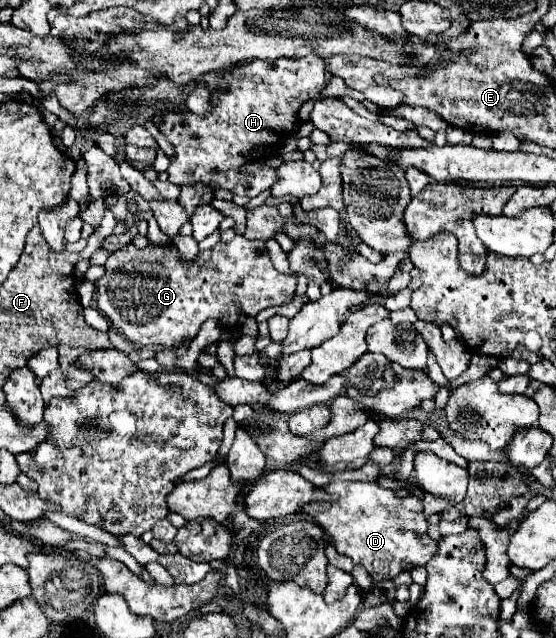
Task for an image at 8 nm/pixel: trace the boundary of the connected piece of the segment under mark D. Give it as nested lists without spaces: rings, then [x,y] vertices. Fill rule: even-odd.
[[[332,481],[322,487],[328,493],[336,493],[338,501],[332,505],[310,503],[300,511],[320,525],[330,545],[354,563],[366,567],[376,579],[392,579],[400,573],[400,567],[410,571],[412,567],[424,567],[436,551],[436,541],[426,533],[426,519],[422,515],[422,501],[418,497],[398,497],[394,489],[386,489],[380,483],[362,481]],[[400,517],[406,517],[404,521]],[[424,523],[424,527],[420,525]]]

